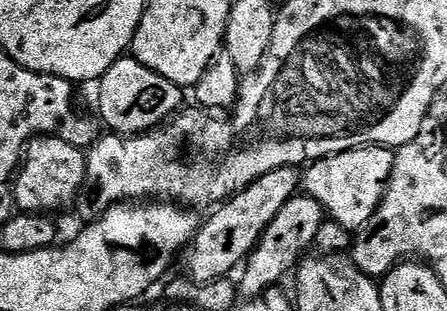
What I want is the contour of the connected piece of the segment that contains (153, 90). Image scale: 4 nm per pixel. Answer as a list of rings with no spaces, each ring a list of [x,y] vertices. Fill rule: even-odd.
[[[125,57],[120,59],[114,65],[110,65],[110,69],[107,71],[105,75],[98,80],[98,87],[100,87],[100,115],[99,118],[102,120],[104,118],[104,123],[108,126],[107,130],[109,132],[115,133],[117,135],[123,135],[125,137],[129,135],[141,135],[144,131],[150,131],[153,127],[159,127],[161,123],[172,118],[173,115],[176,114],[177,111],[181,110],[182,104],[185,102],[184,95],[185,92],[178,85],[174,85],[170,81],[166,81],[166,77],[162,77],[158,73],[154,73],[154,69],[146,69],[146,65],[142,65],[138,60],[133,59],[131,57]]]

